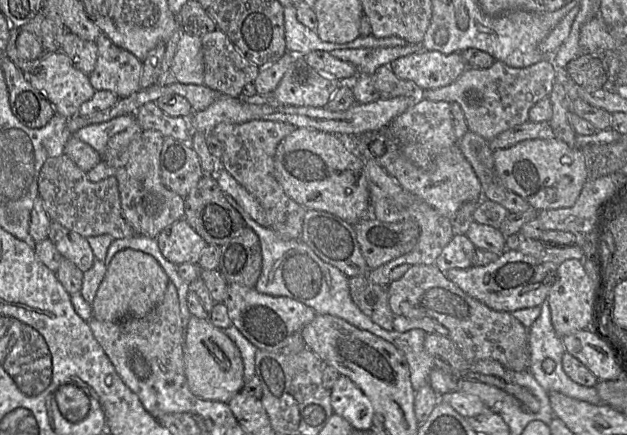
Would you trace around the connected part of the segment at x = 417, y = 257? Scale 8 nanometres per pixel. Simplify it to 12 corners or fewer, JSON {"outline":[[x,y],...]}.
{"outline":[[364,159],[371,215],[420,228],[409,253],[370,270],[387,286],[397,266],[432,265],[455,235],[452,220]]}

